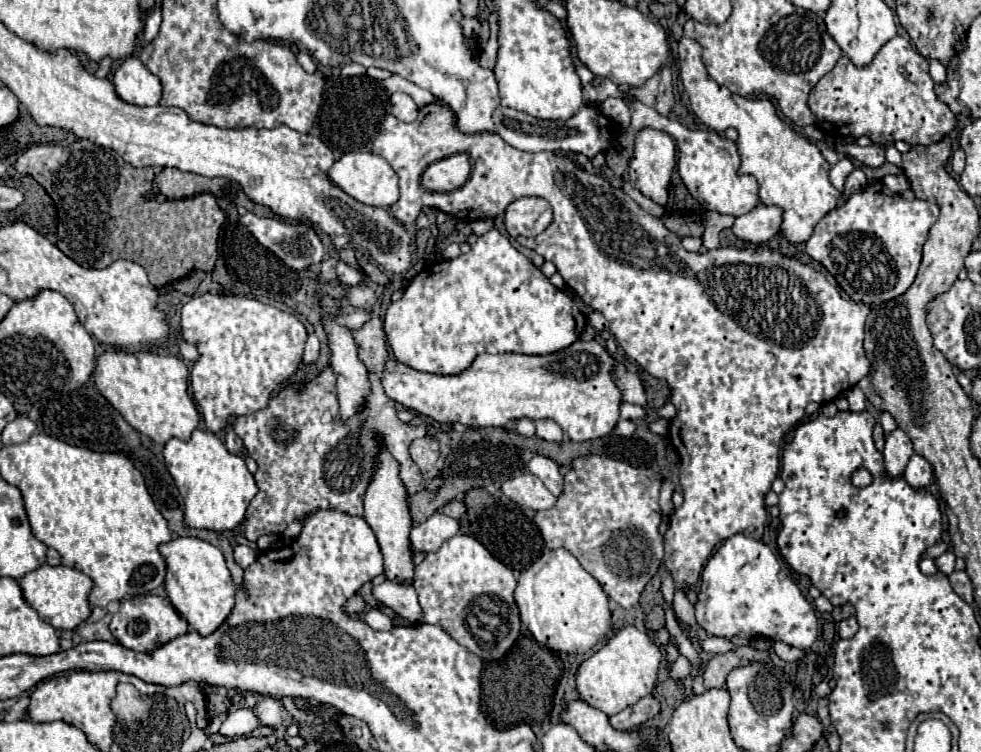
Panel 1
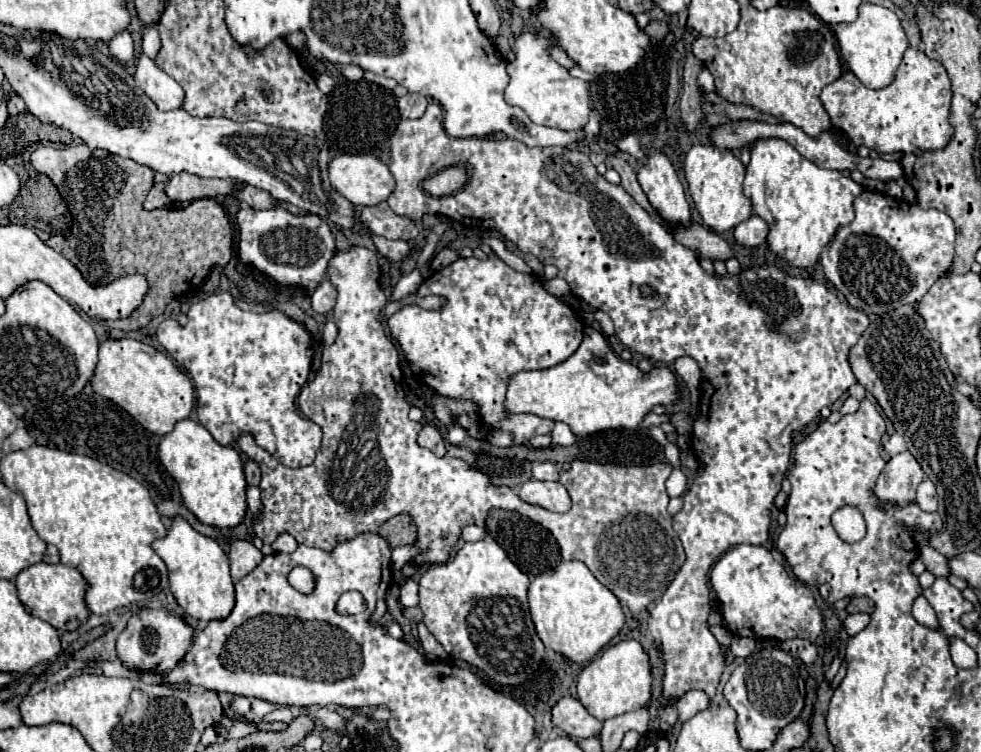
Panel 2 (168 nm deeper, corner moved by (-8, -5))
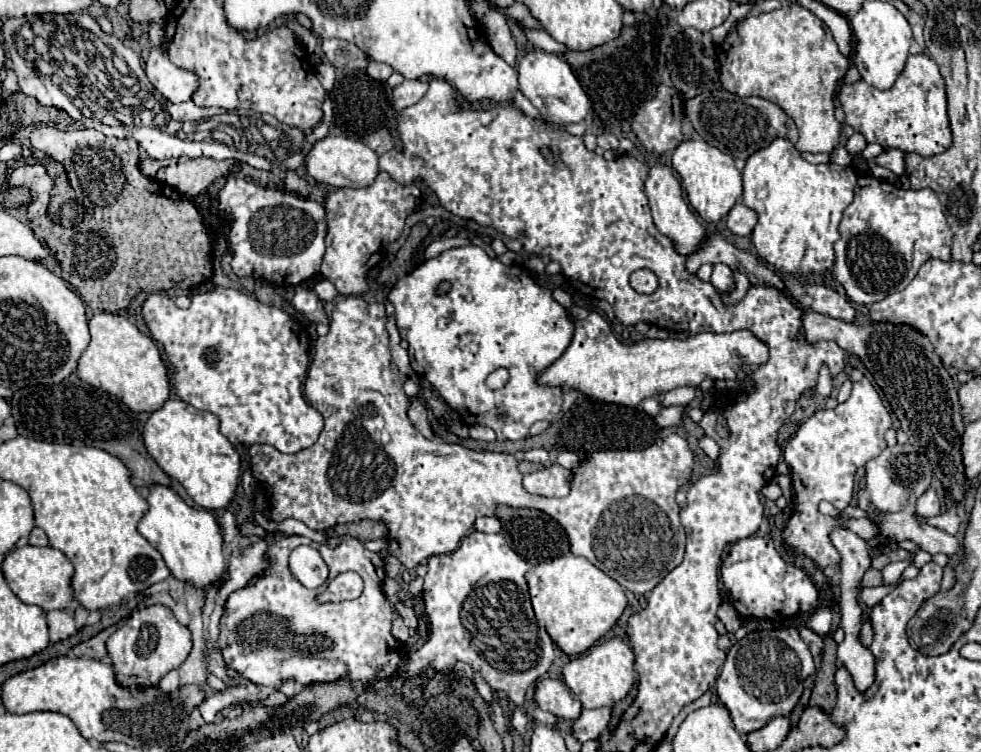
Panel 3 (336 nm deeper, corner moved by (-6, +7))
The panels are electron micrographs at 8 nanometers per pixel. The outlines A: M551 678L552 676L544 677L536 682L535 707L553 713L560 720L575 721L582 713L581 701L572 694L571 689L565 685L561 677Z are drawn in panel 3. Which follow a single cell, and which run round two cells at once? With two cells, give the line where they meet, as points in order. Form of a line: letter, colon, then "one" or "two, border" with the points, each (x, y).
A: one

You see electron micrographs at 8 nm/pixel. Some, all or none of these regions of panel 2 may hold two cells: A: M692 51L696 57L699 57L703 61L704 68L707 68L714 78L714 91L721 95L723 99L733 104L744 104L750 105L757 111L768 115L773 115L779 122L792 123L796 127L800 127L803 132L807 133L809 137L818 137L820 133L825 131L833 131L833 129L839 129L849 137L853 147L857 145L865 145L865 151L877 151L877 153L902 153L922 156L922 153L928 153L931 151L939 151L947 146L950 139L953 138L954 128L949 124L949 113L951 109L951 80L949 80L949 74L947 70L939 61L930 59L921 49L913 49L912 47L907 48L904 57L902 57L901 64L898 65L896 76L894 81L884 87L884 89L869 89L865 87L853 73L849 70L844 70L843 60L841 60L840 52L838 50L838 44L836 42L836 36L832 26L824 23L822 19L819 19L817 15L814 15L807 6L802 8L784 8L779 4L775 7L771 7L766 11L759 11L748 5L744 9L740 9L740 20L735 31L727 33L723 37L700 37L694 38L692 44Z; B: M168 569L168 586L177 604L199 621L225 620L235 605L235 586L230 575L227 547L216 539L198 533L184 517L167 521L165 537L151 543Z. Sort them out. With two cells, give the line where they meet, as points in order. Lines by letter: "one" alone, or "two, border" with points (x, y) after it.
A: two, border (843, 69), (835, 80), (821, 90), (819, 96), (833, 128)
B: one

